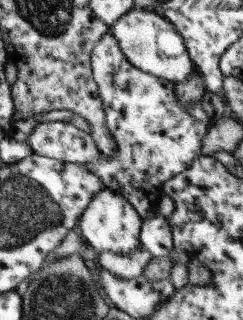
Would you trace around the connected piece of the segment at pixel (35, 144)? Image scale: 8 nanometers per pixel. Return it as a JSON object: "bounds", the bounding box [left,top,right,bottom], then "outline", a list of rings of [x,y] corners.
{"bounds":[26,121,100,165],"outline":[[[63,121],[36,123],[26,143],[36,156],[79,165],[95,163],[100,152],[90,134]]]}

